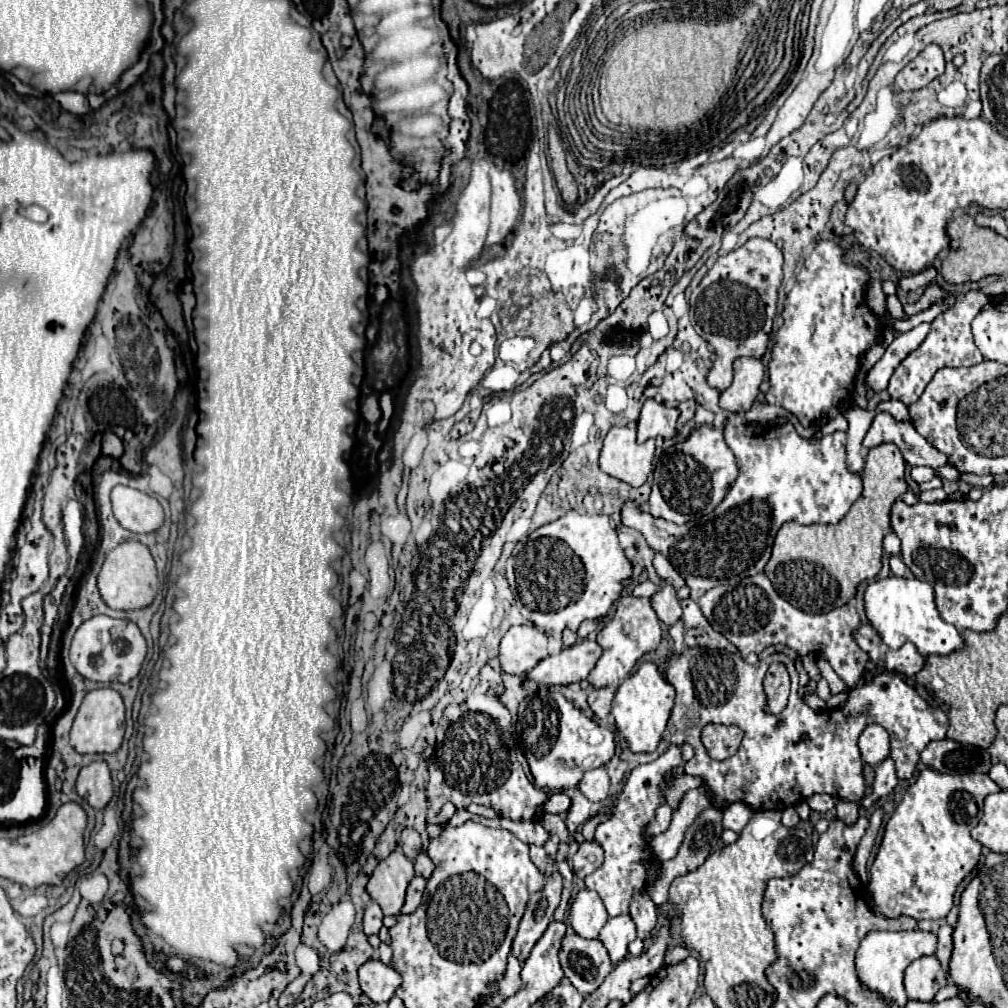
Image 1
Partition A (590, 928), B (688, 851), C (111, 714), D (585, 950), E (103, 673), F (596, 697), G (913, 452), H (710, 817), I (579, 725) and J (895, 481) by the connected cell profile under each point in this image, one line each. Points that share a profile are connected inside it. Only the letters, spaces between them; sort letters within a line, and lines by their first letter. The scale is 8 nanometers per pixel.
A
B H
C
D
E
F
G
I
J

